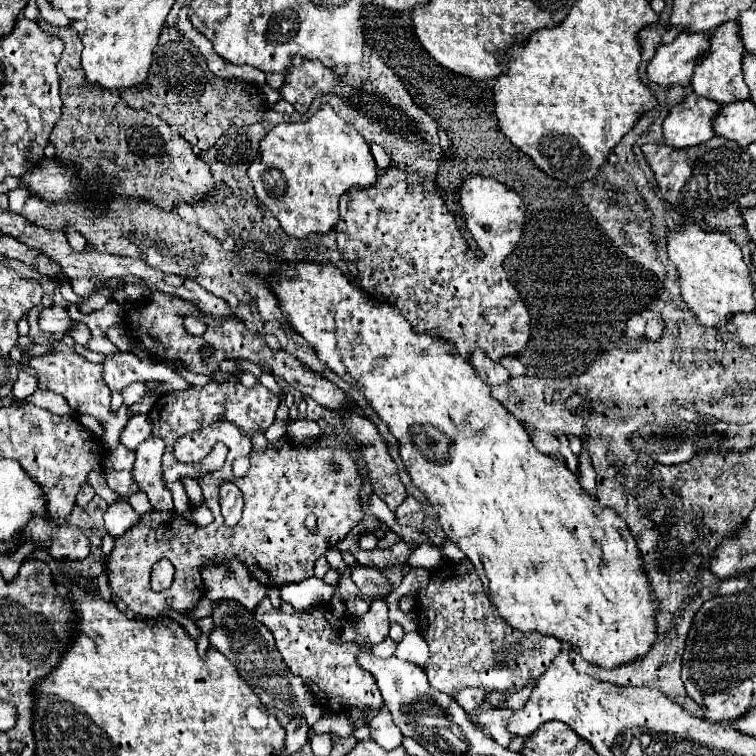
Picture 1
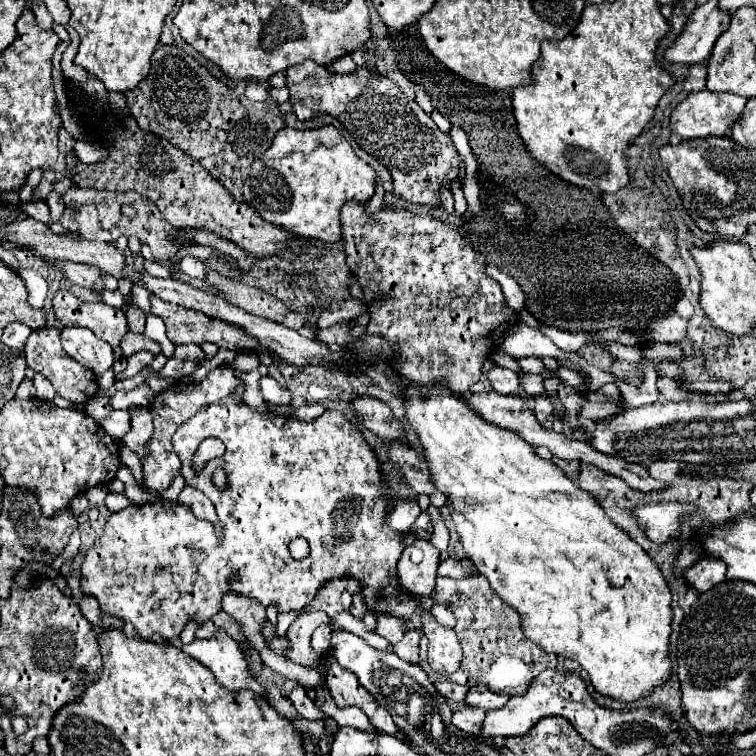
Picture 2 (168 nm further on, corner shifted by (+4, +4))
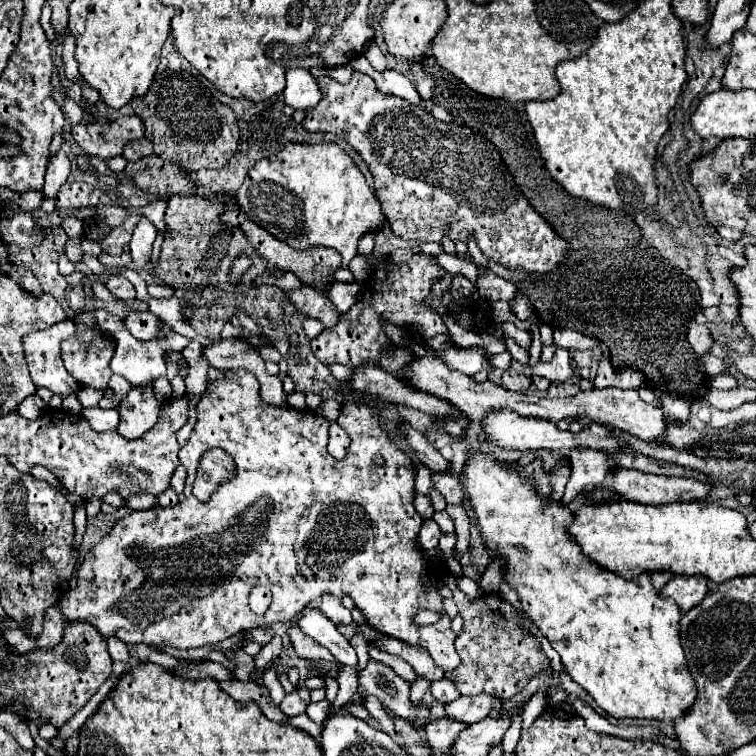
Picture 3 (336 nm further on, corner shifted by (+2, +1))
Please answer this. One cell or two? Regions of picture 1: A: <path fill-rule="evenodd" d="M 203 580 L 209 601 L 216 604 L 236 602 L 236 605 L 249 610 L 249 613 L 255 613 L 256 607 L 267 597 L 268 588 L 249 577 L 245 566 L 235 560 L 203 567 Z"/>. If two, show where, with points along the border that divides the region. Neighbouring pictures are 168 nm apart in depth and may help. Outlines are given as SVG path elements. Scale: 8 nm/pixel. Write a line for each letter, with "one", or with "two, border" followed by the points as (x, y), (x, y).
A: one

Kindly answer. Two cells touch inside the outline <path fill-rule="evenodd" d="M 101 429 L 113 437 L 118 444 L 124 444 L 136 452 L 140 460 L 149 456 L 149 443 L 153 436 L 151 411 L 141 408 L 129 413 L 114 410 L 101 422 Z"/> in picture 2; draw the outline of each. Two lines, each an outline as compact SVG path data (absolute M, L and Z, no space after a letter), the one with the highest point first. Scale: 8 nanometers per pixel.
M141 408L131 412L128 433L124 435L123 444L136 452L140 460L149 456L149 443L153 436L153 418L151 411Z
M114 410L101 422L101 429L113 437L118 444L122 444L124 435L129 431L130 423L131 413L126 410Z

